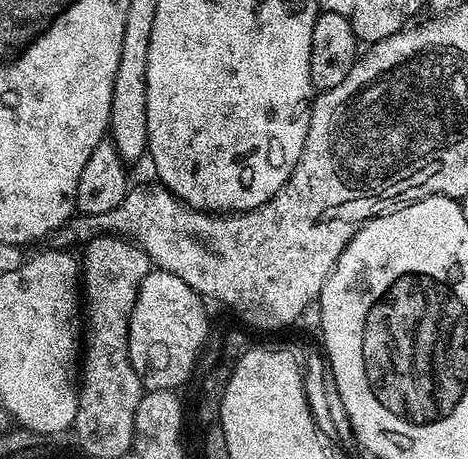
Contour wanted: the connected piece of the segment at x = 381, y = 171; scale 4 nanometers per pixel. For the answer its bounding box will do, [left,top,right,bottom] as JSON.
[51,29,430,327]

